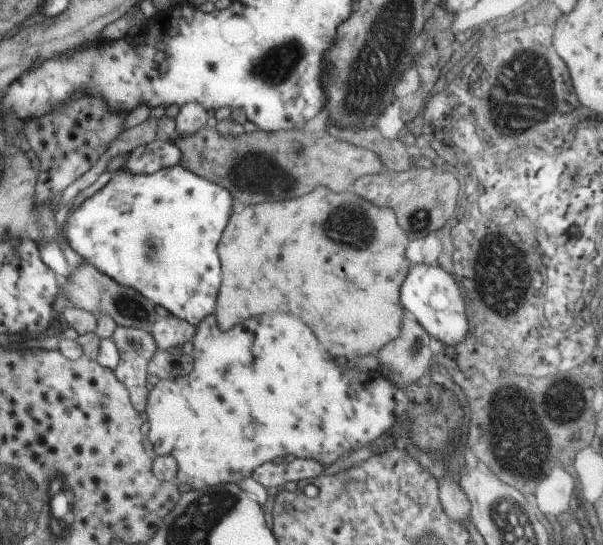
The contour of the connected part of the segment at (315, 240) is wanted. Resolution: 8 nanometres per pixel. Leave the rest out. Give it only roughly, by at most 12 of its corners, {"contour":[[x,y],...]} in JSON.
{"contour":[[319,186],[241,207],[217,247],[229,331],[297,315],[334,359],[401,331],[408,235]]}

